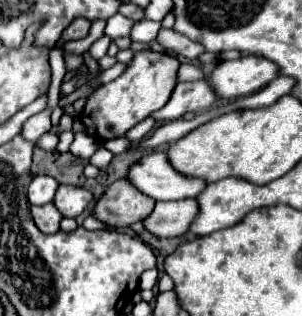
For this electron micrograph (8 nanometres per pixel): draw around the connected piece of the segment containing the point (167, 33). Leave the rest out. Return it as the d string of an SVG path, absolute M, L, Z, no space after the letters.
M161 29L157 39L159 39L159 43L161 43L167 51L171 49L171 51L175 51L175 53L191 59L191 61L195 61L195 59L205 51L205 47L203 47L201 43L195 43L195 41L183 37L183 35L179 35L179 33L175 33L173 29Z

